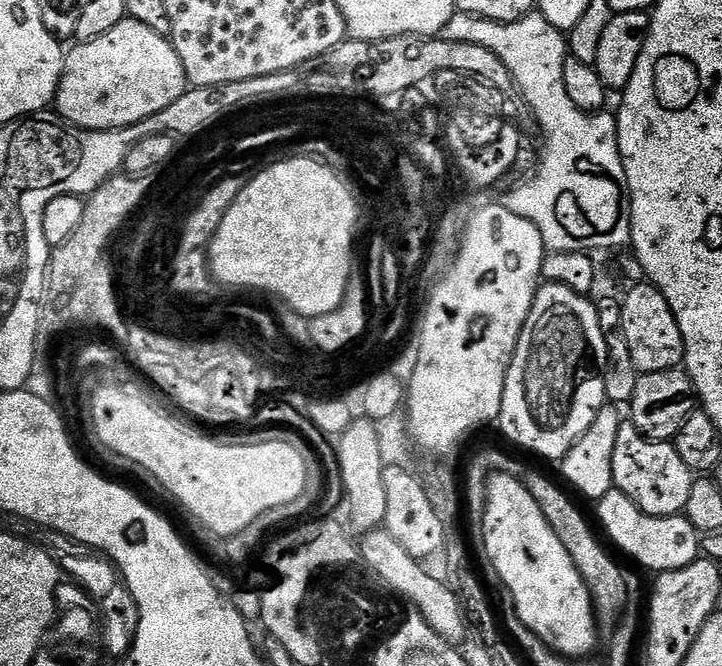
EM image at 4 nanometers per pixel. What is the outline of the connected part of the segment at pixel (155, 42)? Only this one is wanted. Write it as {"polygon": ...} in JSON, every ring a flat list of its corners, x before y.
{"polygon":[[125,18,122,22,118,22,118,26,114,26,114,30,110,30,110,34,102,34,102,38,94,38,85,44,77,43,75,47,76,49,73,52,71,49,65,55,64,73,56,91,54,108,61,121,75,124,78,128,86,128,89,132,107,132,110,128,131,128,133,124,140,124,146,118,150,118,150,114,158,114,158,110,166,110,166,106,170,106,170,102,178,102,178,98,182,98,182,94,187,92,190,87,186,74,184,73,184,64,178,58,171,39,158,34,154,30,150,30,150,26,142,26,142,22,138,22,137,20]]}

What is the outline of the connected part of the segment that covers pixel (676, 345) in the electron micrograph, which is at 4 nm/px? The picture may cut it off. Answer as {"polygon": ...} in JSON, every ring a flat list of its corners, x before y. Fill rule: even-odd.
{"polygon":[[651,282,633,283,628,289,620,300,620,330,626,338,626,346,630,346,630,358,636,371,643,374,680,368,684,363,684,339,682,330,678,330,674,310,670,310,670,302,666,302,664,295]]}

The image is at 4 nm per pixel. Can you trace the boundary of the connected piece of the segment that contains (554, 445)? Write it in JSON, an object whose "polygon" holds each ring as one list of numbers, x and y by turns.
{"polygon":[[541,283,504,383,498,425,505,438,556,462,563,461,606,406,604,367,608,365,608,347,595,303,588,299,570,286]]}

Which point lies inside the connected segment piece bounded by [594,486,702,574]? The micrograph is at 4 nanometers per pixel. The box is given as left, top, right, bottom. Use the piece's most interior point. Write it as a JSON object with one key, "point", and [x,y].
{"point":[661,543]}

